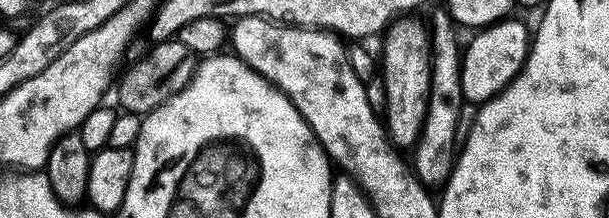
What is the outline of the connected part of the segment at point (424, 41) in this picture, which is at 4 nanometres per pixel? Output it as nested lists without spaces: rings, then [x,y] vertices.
[[[397,17],[384,32],[385,72],[383,78],[387,97],[383,108],[383,123],[394,148],[416,148],[425,128],[425,114],[429,109],[429,90],[433,76],[431,40],[426,24],[417,17]]]

